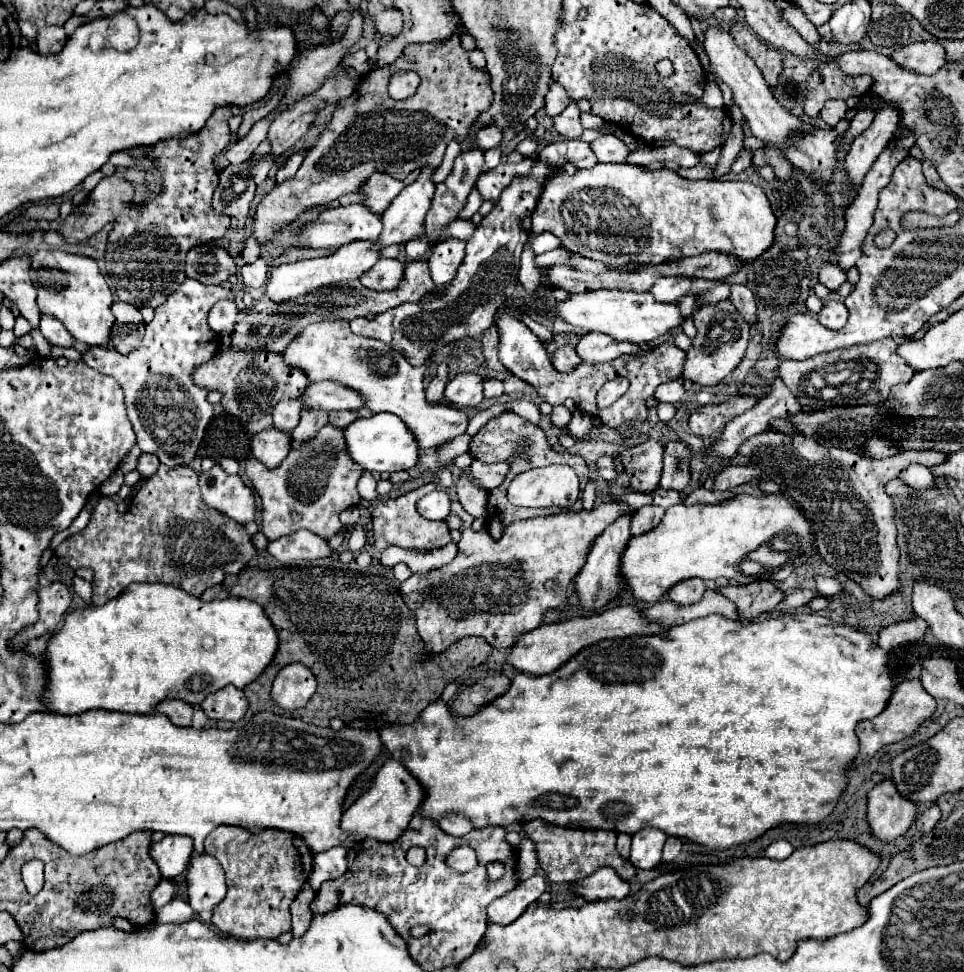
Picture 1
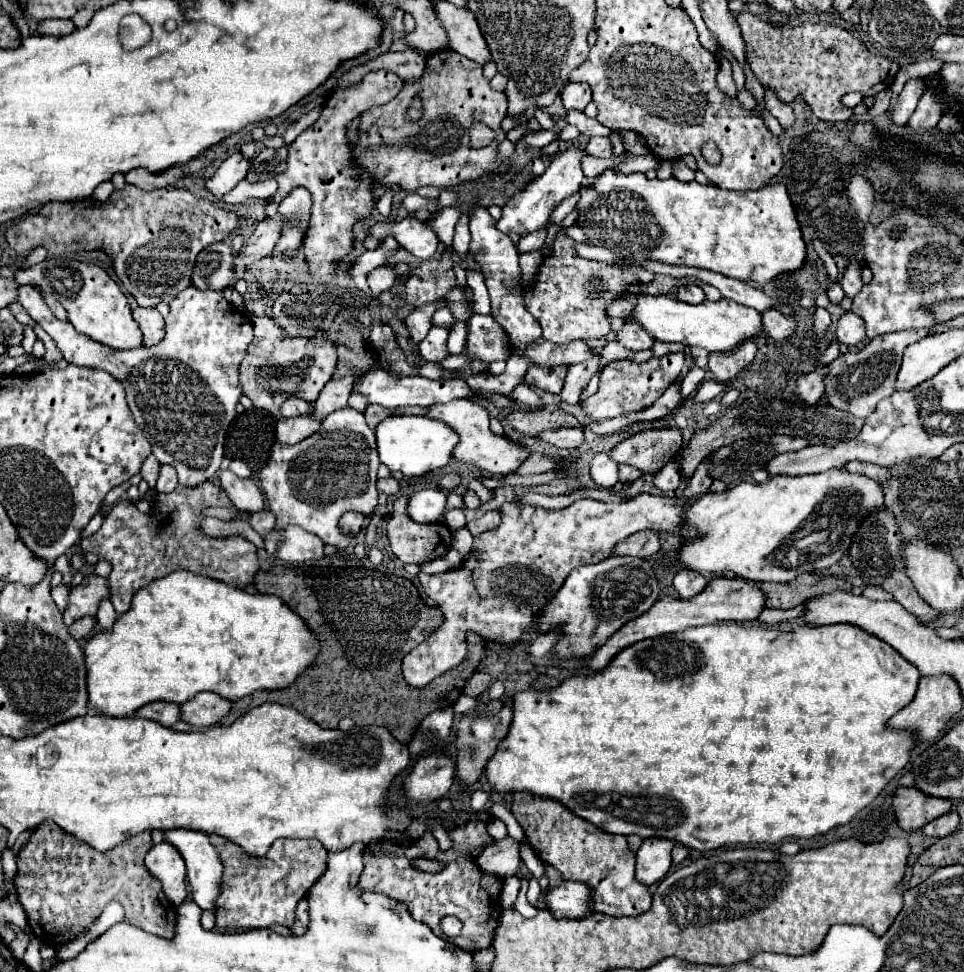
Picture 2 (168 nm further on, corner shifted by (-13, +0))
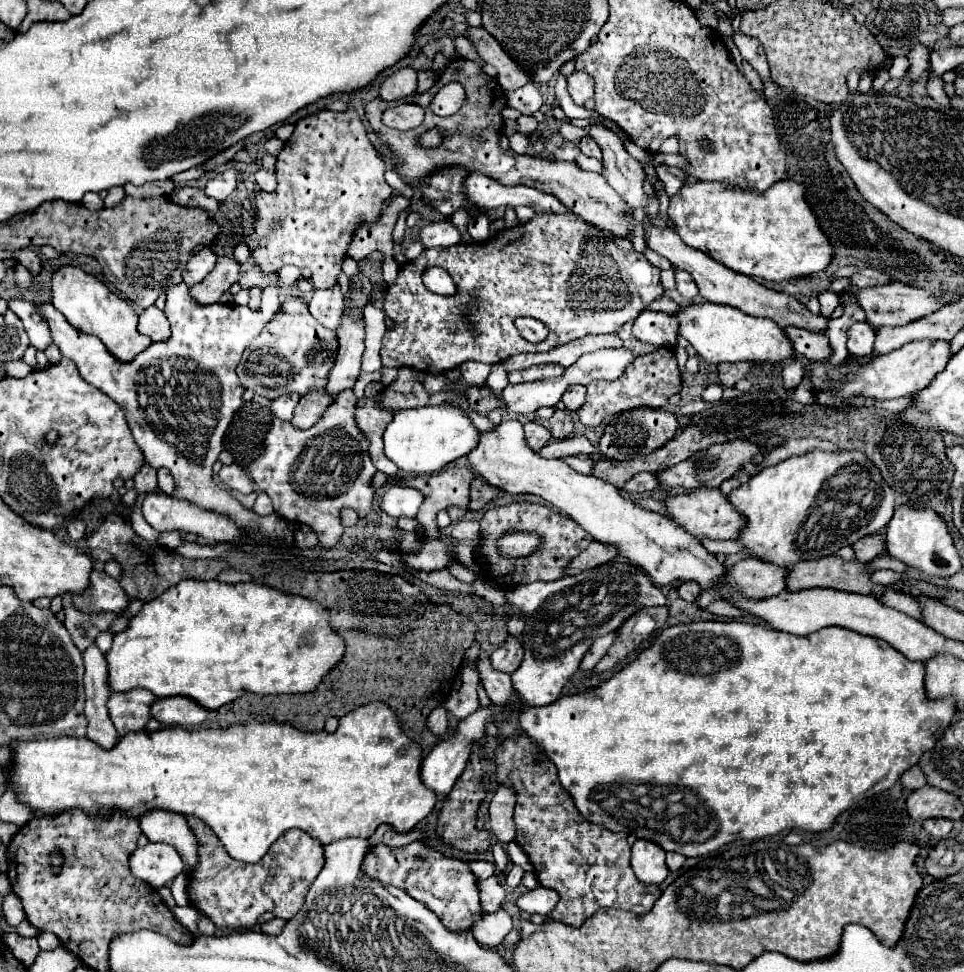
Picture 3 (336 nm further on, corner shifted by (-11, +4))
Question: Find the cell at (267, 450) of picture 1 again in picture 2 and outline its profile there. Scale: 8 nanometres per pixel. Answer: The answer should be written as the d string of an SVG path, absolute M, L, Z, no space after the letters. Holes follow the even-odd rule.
M311 414L307 416L293 416L293 418L281 418L277 422L277 440L285 444L297 444L317 432L321 422L313 418Z

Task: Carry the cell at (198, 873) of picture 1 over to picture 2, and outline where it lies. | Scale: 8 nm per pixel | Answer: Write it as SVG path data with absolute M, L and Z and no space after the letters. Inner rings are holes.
M165 830L163 832L165 842L173 844L181 858L185 860L187 866L187 882L189 882L189 890L195 898L195 902L199 904L201 910L215 910L215 900L219 896L221 890L221 872L223 872L223 864L215 852L215 848L209 842L209 836L205 832L197 832L197 830Z

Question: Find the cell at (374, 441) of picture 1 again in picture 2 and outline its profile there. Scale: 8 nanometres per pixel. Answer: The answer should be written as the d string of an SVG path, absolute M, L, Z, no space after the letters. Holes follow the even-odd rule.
M389 416L377 426L375 434L381 462L391 472L401 472L407 478L425 476L447 466L453 458L453 448L459 442L455 430L445 426L445 422L429 416Z

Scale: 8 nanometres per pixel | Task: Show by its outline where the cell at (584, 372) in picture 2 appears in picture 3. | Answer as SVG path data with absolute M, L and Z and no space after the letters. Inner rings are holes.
M573 384L573 386L569 386L567 390L565 390L565 394L563 394L563 404L565 404L565 408L569 408L569 410L577 410L579 406L583 406L583 402L585 402L585 386L583 384Z

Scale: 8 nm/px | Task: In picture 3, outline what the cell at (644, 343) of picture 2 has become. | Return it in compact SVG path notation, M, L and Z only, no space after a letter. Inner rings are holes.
M643 310L637 320L633 322L633 336L641 342L653 344L653 346L675 346L677 330L675 330L675 318L665 312L651 312Z

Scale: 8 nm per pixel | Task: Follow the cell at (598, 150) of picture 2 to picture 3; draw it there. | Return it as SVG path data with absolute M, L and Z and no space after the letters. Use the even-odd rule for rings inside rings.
M581 138L581 152L585 156L593 156L597 160L603 160L603 152L601 152L599 144L593 138Z

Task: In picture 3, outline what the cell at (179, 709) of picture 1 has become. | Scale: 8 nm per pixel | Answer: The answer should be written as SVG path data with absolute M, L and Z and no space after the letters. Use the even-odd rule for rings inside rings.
M129 690L127 694L111 694L107 708L109 716L123 736L127 732L143 730L151 720L151 706L155 704L155 694L147 690Z

